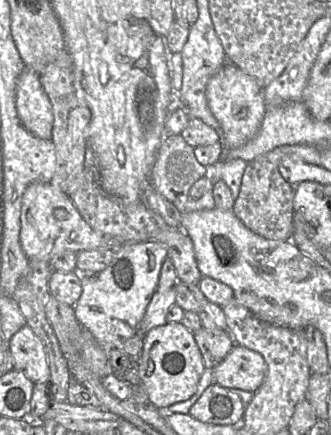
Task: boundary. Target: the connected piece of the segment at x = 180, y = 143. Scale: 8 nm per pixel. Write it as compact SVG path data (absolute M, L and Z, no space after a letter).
M181 134L166 135L160 145L157 159L152 168L150 183L155 190L172 203L181 214L191 211L212 210L216 206L212 194L213 184L211 182L209 182L208 190L200 199L193 200L189 196L190 188L197 180L205 176L206 171L207 167L197 161L193 147L185 142Z

